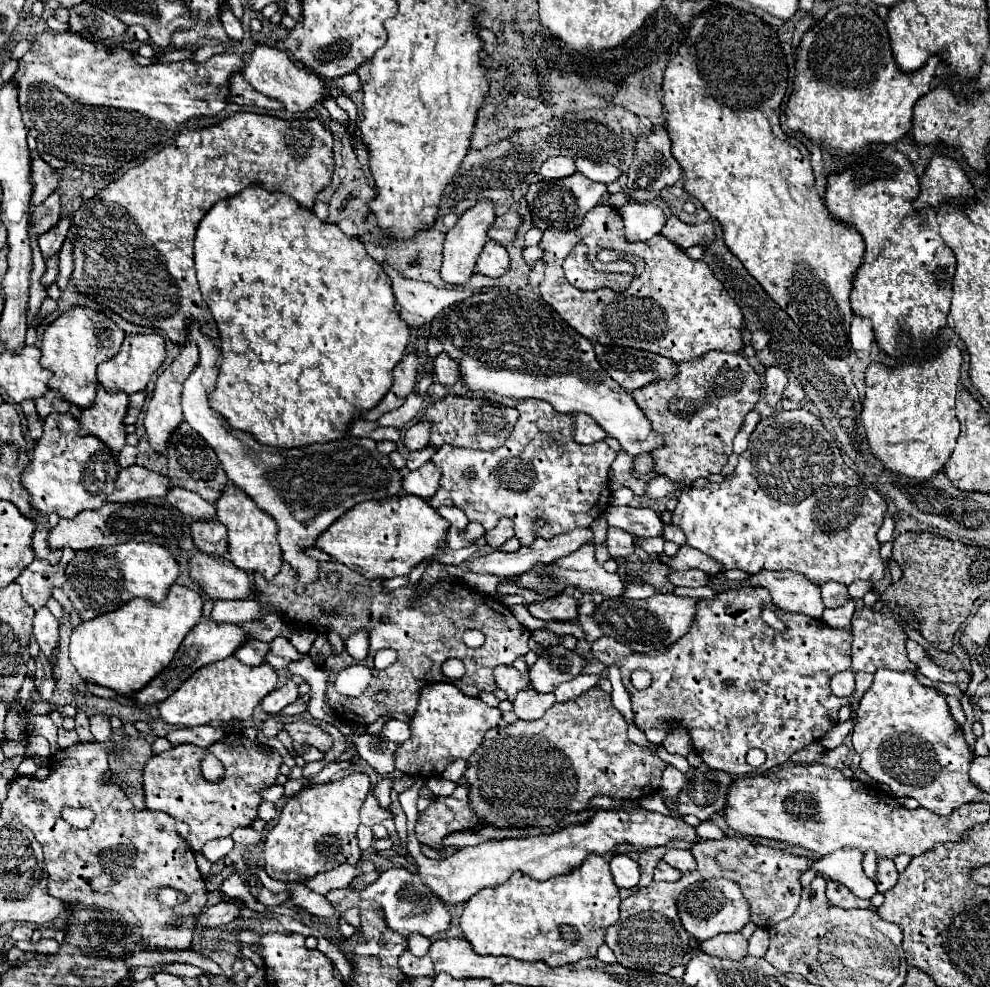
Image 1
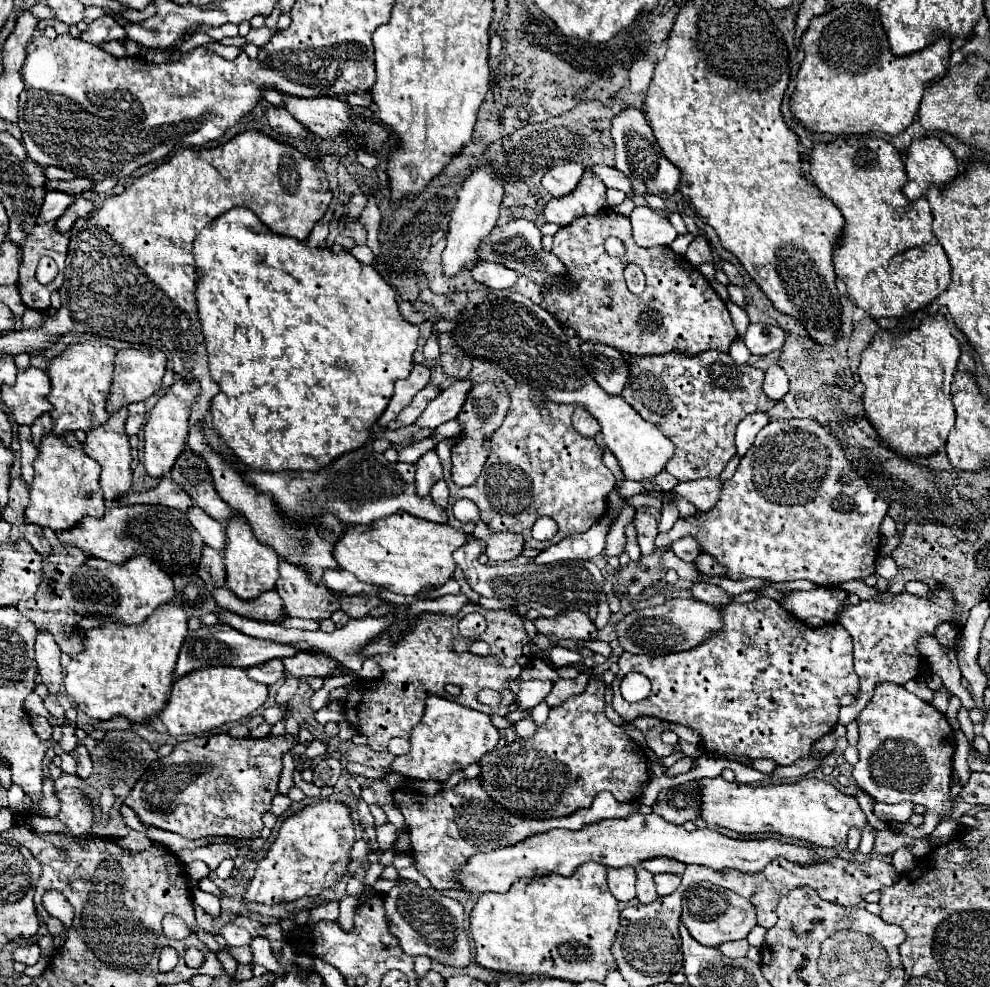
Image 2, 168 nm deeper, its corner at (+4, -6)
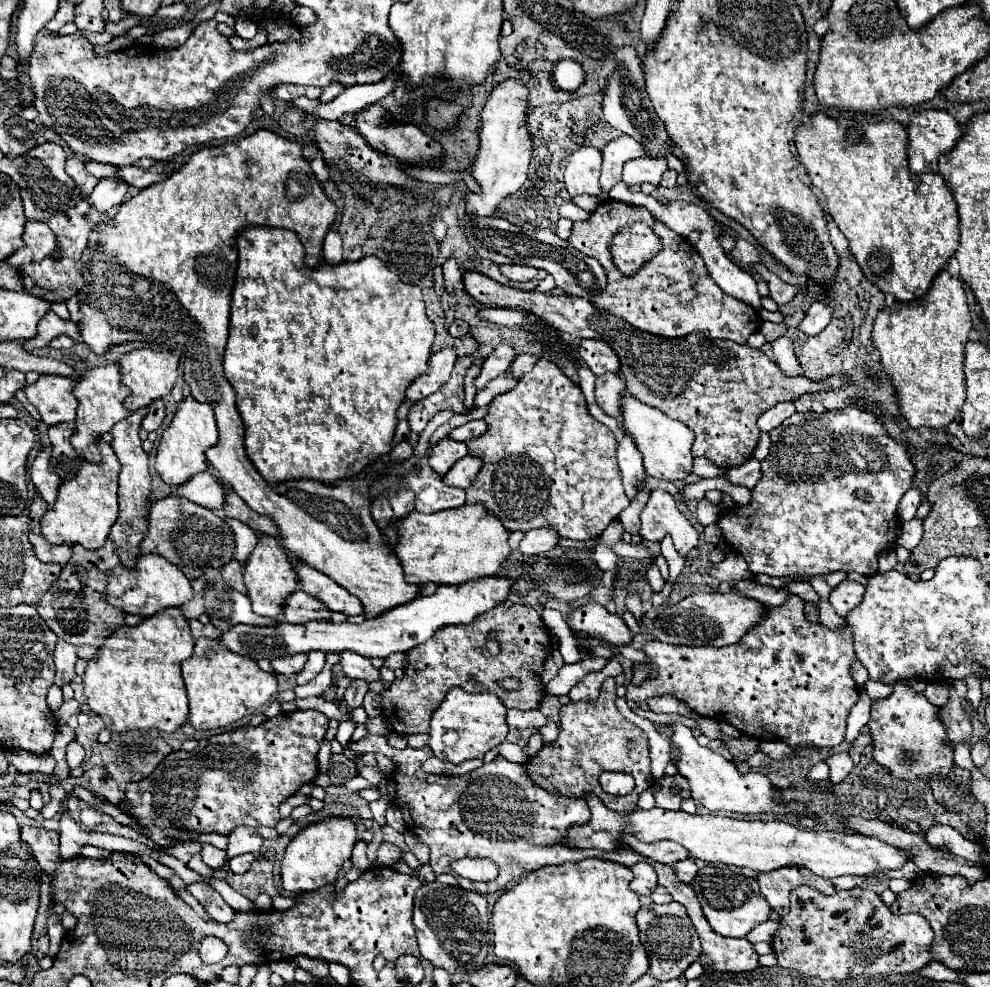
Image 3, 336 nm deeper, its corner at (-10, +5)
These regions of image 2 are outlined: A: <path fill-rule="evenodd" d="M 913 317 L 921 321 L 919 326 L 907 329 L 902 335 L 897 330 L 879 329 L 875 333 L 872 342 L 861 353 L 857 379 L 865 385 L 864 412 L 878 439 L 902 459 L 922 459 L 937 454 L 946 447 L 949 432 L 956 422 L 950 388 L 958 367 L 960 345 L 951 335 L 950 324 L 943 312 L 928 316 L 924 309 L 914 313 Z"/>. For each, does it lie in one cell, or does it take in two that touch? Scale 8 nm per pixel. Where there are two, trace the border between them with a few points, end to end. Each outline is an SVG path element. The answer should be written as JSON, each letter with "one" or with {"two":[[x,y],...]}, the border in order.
{"A":"one"}

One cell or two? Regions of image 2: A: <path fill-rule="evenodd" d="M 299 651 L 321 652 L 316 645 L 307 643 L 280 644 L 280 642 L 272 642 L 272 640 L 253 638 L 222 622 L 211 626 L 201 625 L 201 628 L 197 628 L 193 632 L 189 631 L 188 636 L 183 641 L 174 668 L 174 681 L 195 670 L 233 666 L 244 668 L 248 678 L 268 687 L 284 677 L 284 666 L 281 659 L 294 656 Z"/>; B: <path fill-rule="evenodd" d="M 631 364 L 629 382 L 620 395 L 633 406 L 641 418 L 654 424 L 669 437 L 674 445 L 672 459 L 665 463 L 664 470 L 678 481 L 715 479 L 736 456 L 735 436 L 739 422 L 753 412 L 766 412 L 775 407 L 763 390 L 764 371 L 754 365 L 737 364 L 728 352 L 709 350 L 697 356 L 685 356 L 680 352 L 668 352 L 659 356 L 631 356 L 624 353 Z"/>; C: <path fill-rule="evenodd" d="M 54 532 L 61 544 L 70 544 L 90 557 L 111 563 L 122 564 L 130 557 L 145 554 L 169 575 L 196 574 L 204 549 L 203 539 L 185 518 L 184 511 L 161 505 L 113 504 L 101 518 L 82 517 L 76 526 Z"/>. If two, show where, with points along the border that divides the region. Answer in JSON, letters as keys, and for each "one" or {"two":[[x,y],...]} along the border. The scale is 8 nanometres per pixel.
{"A":{"two":[[280,659],[272,658],[245,669]]},"B":"one","C":"one"}

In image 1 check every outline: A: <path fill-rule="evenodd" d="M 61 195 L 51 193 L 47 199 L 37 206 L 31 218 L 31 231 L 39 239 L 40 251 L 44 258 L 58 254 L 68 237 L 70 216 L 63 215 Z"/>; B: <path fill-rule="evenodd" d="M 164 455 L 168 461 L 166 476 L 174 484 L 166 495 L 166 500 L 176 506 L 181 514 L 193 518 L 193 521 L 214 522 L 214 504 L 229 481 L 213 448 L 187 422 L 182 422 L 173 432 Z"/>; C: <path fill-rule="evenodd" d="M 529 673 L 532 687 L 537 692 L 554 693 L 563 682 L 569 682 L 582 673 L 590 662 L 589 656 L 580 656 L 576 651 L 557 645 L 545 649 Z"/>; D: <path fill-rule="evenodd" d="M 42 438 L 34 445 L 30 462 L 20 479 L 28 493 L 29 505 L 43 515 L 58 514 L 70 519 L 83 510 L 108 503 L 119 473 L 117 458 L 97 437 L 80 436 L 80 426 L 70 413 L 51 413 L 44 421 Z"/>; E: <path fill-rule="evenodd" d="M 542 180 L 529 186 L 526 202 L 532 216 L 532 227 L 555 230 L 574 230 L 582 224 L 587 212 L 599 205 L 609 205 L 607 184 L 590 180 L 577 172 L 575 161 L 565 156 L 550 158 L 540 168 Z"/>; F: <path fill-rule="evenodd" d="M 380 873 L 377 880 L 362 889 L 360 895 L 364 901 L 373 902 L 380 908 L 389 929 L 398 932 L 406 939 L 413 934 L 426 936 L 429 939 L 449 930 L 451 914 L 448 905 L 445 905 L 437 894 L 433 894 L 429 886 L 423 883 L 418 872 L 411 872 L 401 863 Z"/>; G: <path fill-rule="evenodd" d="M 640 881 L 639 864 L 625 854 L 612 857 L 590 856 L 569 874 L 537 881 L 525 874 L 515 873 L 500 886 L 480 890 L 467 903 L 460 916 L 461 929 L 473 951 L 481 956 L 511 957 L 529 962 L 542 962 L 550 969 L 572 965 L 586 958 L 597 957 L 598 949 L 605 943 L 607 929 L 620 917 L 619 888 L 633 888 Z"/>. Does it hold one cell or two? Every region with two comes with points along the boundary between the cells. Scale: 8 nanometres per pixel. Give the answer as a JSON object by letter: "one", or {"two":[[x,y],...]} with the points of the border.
{"A":{"two":[[62,214],[54,225],[37,236]]},"B":{"two":[[174,487],[177,486],[194,491],[202,499],[213,504]]},"C":"one","D":"one","E":{"two":[[576,172],[556,180],[542,180]]},"F":"one","G":{"two":[[609,858],[608,864],[613,881],[619,887]]}}

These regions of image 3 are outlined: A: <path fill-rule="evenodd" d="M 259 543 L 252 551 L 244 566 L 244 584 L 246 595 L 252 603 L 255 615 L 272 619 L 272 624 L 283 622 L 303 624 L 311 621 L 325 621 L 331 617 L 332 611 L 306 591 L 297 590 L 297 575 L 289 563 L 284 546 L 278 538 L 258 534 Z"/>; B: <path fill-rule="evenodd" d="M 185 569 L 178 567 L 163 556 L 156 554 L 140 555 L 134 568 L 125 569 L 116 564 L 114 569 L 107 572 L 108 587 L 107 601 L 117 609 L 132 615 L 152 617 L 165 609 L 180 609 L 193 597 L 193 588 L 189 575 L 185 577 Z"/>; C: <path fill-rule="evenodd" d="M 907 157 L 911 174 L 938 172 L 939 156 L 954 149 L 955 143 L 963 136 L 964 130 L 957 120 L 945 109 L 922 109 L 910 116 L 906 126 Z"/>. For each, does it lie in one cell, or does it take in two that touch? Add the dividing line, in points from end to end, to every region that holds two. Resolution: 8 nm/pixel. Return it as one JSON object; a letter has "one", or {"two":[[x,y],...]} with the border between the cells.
{"A":{"two":[[296,590],[284,601],[281,613],[283,619]]},"B":"one","C":"one"}

